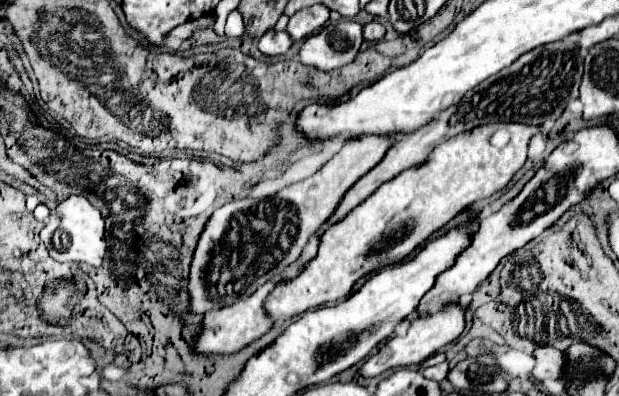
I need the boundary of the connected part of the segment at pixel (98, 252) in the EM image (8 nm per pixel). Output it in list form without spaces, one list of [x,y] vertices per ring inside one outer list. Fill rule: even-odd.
[[[71,195],[65,201],[61,201],[49,217],[47,227],[41,231],[41,241],[49,247],[51,255],[57,261],[77,261],[77,263],[89,263],[93,267],[99,267],[107,255],[107,239],[105,239],[105,221],[83,195]],[[55,231],[61,235],[67,235],[69,243],[63,245],[61,239],[55,241]]]

